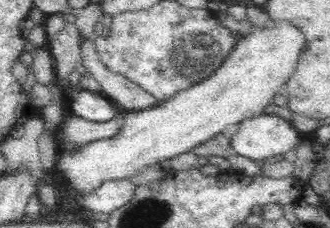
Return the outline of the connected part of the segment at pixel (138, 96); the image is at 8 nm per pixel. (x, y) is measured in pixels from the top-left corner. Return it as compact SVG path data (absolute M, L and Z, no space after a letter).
M84 40L82 43L81 67L87 68L95 74L94 78L100 83L101 93L107 98L115 100L121 108L129 112L147 110L161 104L161 100L155 98L151 92L141 88L139 84L129 80L126 76L113 74L97 57L93 49L92 40Z

